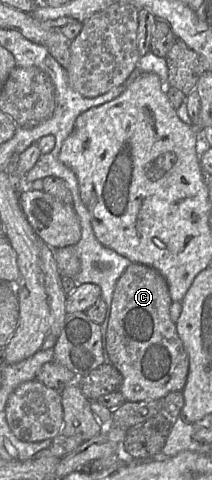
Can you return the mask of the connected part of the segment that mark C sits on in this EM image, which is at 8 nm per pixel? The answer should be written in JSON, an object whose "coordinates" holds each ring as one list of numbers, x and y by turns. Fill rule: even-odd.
{"coordinates":[[132,262,116,282,106,332,106,350,110,359,110,364,113,365,122,376,122,384,119,388,119,392,123,395,125,401,140,402,158,400,164,398,171,392,183,391,185,387,189,370,189,358,183,346,183,343,179,338,177,327,170,317,170,306,172,302,173,301,169,293,169,288,166,279,163,277,161,273,159,273,158,270,148,265]]}

